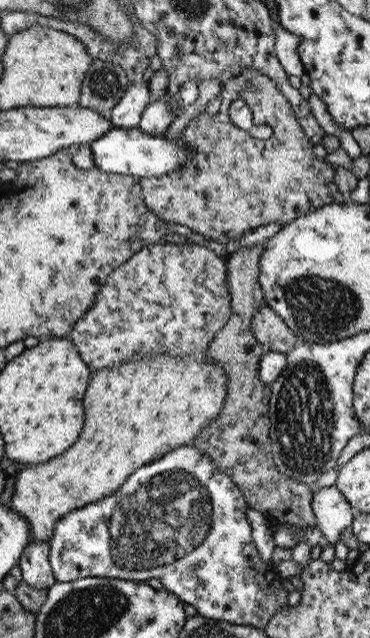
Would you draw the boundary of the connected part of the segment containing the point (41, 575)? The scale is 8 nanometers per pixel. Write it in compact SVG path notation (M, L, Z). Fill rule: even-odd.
M49 541L31 542L24 551L18 566L22 579L35 589L47 590L57 583L49 565Z

